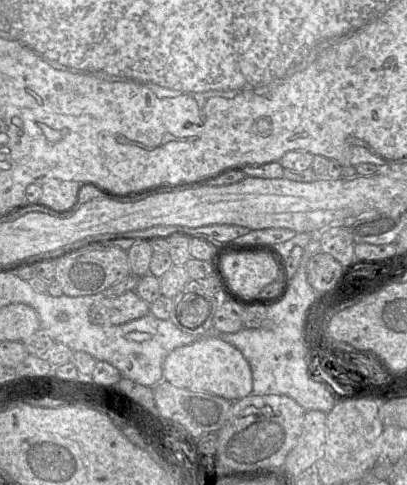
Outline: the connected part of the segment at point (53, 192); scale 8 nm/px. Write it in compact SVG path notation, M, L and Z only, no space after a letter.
M51 179L41 185L42 194L38 202L53 210L69 211L78 204L82 184L76 181Z

